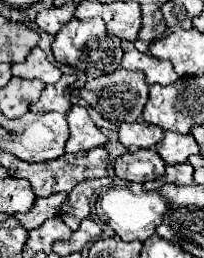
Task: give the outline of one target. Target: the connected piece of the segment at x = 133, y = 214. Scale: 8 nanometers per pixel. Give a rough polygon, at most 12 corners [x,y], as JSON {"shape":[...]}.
{"shape":[[109,188],[97,216],[123,242],[155,234],[167,200],[159,192]]}

